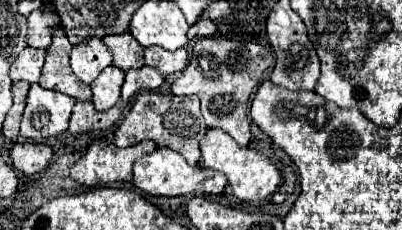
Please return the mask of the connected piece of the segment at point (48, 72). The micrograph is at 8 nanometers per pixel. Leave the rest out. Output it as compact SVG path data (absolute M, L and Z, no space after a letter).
M57 26L57 30L53 30L51 46L47 48L45 66L39 84L47 90L63 92L75 100L83 100L83 102L91 100L91 88L83 84L79 78L75 78L75 74L69 68L69 52L71 52L71 44L63 28Z

